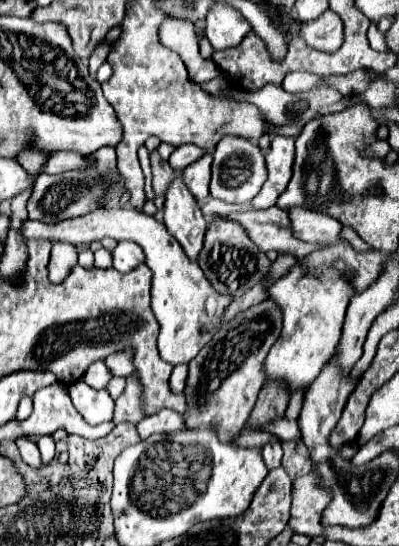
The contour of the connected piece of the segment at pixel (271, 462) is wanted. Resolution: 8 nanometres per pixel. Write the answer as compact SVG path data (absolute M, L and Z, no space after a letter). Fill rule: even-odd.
M279 441L267 443L267 445L263 447L261 455L263 455L263 461L265 461L265 465L267 465L269 471L281 467L281 455L283 455L283 451L281 451L281 443L279 443Z

